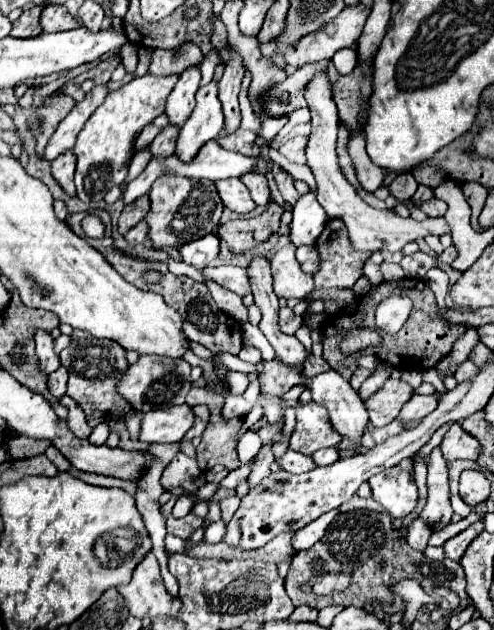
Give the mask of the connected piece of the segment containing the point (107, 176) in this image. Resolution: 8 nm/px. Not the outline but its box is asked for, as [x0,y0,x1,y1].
[73,73,179,203]

